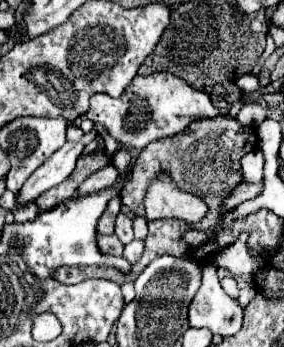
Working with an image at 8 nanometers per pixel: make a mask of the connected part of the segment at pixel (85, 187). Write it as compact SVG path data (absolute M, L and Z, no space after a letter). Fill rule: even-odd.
M107 164L105 168L99 168L97 172L93 172L81 186L79 186L79 194L87 194L87 192L97 192L99 188L107 188L111 184L115 184L117 180L117 168L113 164Z

